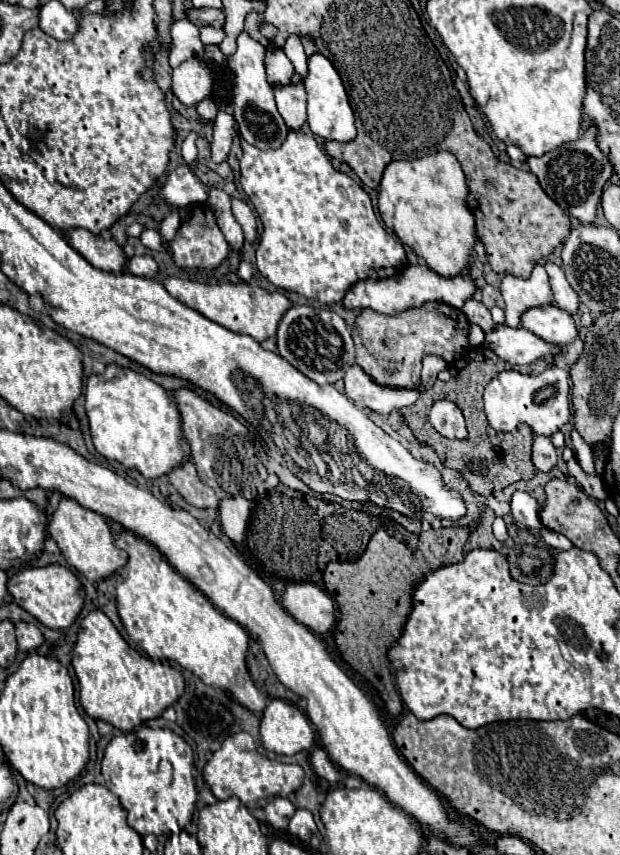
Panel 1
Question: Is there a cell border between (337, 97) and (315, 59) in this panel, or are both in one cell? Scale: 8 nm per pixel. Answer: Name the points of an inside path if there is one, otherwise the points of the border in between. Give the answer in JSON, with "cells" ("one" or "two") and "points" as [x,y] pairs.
{"cells":"one","points":[[334,98]]}

